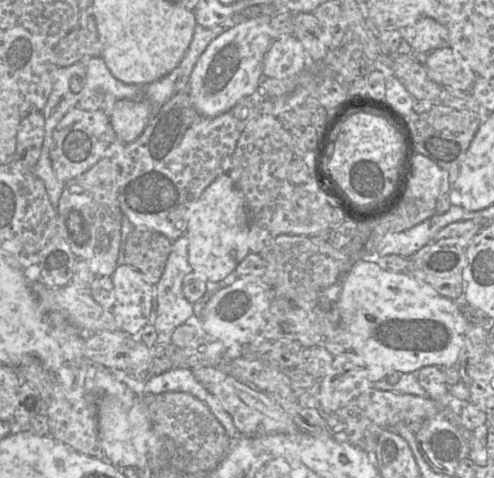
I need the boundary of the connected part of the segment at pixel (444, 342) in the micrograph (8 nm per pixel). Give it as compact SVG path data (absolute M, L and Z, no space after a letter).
M365 260L356 261L343 275L340 285L335 304L349 333L351 351L365 362L372 384L385 380L392 372L416 373L425 366L455 366L470 323L454 300L441 296L429 284L407 272L389 272Z

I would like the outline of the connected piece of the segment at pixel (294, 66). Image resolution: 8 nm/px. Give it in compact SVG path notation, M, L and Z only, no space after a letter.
M284 34L272 41L263 61L262 77L288 79L308 69L308 56L293 34Z

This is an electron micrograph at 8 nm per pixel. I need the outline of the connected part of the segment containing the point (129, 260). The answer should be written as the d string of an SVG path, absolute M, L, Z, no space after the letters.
M133 227L126 241L124 263L137 269L150 284L155 286L163 274L172 243L173 241L161 233Z

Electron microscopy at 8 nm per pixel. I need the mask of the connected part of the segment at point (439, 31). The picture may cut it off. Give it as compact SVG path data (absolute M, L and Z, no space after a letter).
M421 17L415 23L400 29L402 38L413 50L431 52L448 46L448 31L445 26L429 17Z

